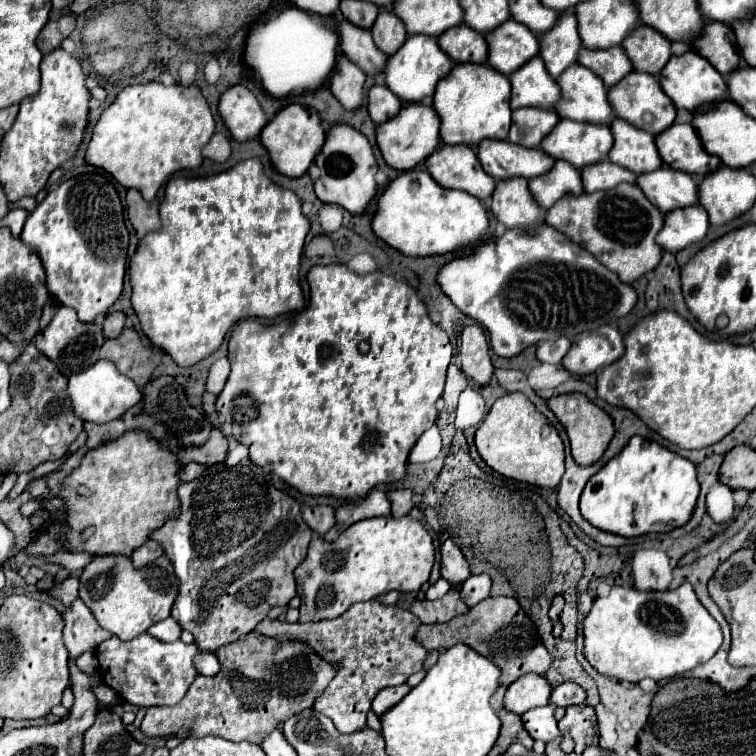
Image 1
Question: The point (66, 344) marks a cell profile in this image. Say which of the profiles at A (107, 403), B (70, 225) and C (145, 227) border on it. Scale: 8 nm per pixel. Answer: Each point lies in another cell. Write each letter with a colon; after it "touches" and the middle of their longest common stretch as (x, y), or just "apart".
A: touches (85, 369)
B: touches (77, 314)
C: apart

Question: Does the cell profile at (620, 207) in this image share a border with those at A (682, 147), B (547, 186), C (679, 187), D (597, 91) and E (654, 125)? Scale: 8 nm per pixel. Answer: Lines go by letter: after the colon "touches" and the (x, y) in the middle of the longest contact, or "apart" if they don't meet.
A: apart
B: touches (565, 197)
C: touches (649, 199)
D: apart
E: apart

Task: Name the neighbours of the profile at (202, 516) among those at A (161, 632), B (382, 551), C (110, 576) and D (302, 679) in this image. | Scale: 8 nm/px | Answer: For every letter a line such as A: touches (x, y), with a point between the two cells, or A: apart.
A: touches (177, 622)
B: touches (299, 565)
C: touches (177, 580)
D: touches (234, 640)

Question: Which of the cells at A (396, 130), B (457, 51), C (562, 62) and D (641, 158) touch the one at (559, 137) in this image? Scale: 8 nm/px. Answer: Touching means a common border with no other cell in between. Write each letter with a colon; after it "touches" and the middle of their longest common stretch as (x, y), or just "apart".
A: apart
B: apart
C: apart
D: touches (612, 141)

